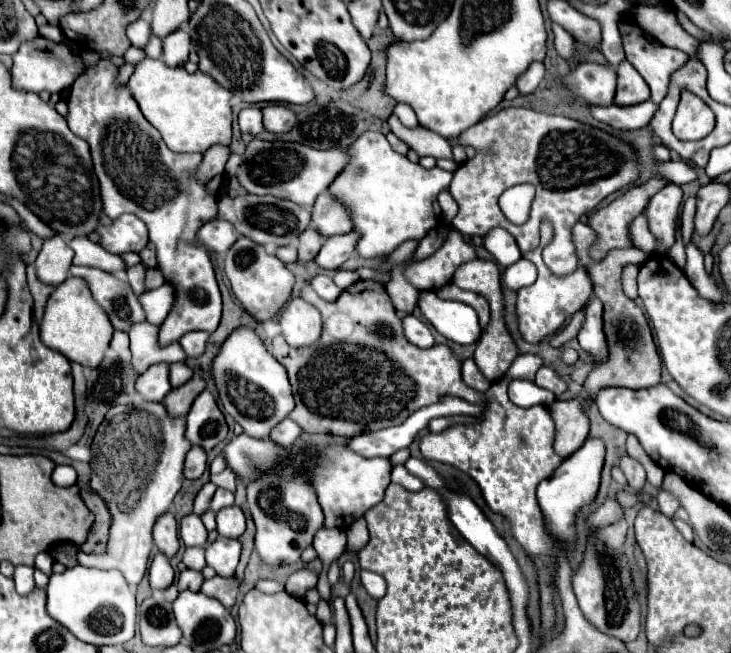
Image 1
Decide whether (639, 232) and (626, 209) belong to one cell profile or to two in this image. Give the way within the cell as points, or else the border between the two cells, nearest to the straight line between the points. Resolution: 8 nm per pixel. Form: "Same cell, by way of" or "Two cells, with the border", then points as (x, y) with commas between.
Two cells, with the border (632, 247), (632, 243), (629, 237), (629, 225), (632, 223), (632, 220), (636, 218), (637, 215), (640, 215), (643, 211), (646, 210)

